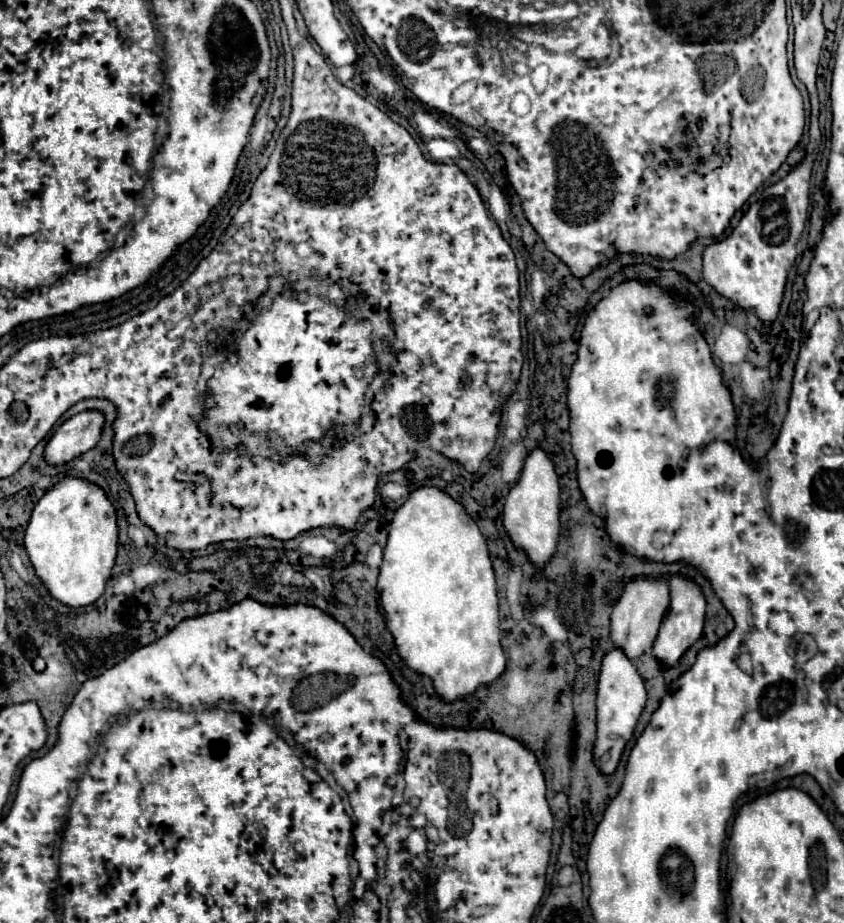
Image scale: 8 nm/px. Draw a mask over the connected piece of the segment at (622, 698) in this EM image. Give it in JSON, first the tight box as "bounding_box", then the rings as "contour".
{"bounding_box":[593,649,647,775],"contour":[[[611,649],[601,665],[601,675],[599,675],[599,689],[597,689],[597,739],[593,747],[593,761],[595,767],[603,775],[615,773],[625,745],[631,741],[639,715],[645,709],[647,703],[647,693],[643,679],[635,671],[633,661],[625,657],[621,649]]]}

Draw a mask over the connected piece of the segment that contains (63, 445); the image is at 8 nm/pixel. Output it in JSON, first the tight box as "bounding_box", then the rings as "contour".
{"bounding_box":[45,411,103,467],"contour":[[[83,411],[67,419],[45,445],[45,461],[57,467],[87,453],[101,437],[103,413]]]}

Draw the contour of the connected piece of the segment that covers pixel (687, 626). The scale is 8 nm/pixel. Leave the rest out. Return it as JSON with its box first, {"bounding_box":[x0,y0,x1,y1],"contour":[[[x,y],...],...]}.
{"bounding_box":[651,575,705,667],"contour":[[[675,575],[675,577],[671,577],[669,587],[671,587],[671,605],[661,623],[661,633],[657,635],[657,639],[653,643],[653,651],[651,651],[661,667],[675,667],[679,663],[683,653],[691,645],[695,645],[697,639],[701,637],[703,621],[705,621],[705,597],[691,579]]]}

